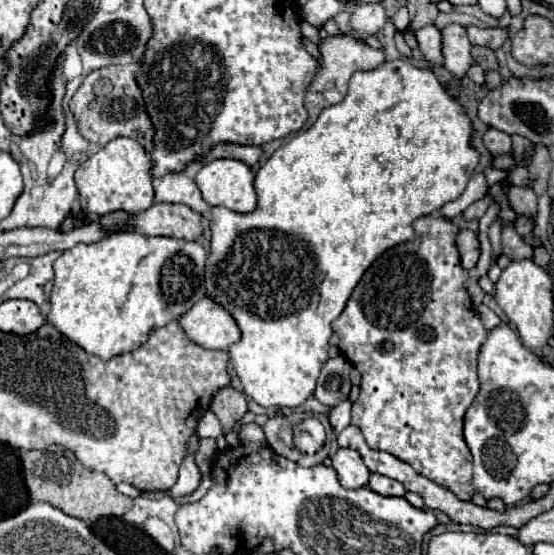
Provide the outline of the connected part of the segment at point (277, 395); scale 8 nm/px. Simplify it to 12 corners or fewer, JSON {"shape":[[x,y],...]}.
{"shape":[[409,59],[213,207],[245,393],[297,409],[367,267],[479,165]]}

